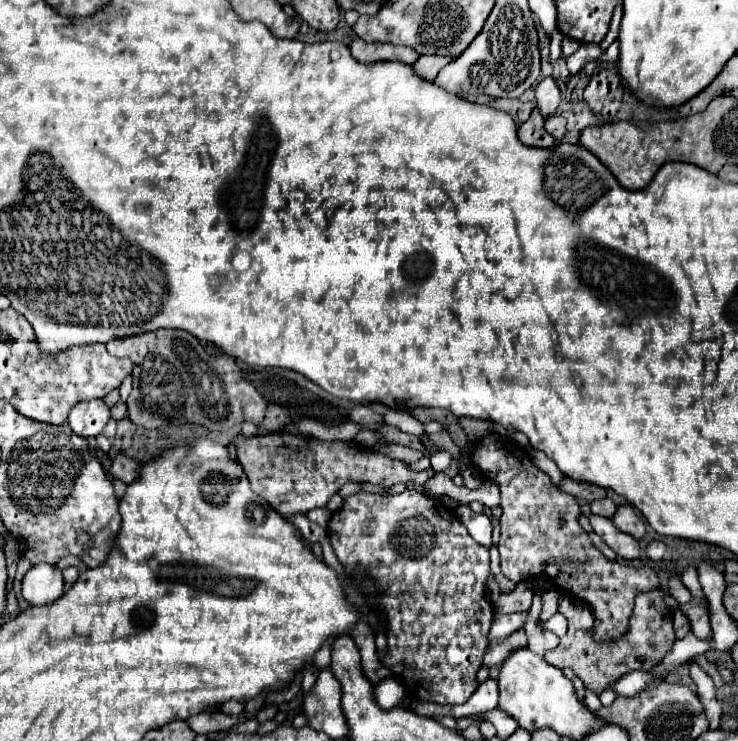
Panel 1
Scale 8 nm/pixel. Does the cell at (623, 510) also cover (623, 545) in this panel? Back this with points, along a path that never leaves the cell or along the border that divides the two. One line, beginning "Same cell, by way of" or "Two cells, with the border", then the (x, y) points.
Two cells, with the border (611, 518), (612, 523), (614, 523), (614, 525), (620, 531), (633, 535), (636, 539), (643, 541)

